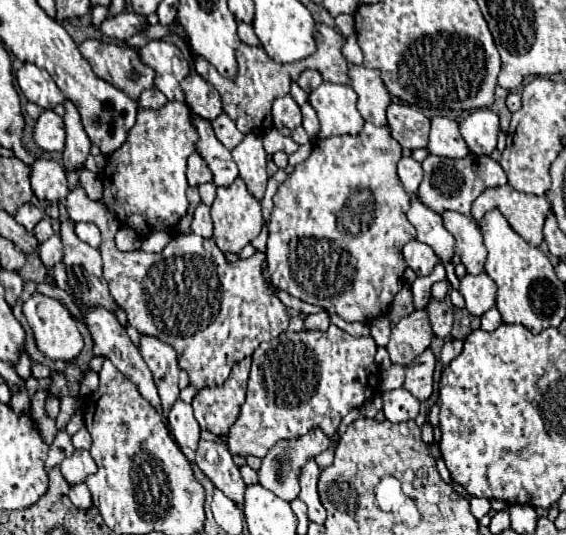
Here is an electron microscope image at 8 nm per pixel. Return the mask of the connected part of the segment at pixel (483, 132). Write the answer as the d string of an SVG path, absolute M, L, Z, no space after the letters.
M489 108L473 110L461 122L461 136L465 138L467 146L473 154L491 154L497 146L497 132L499 132L499 116Z

